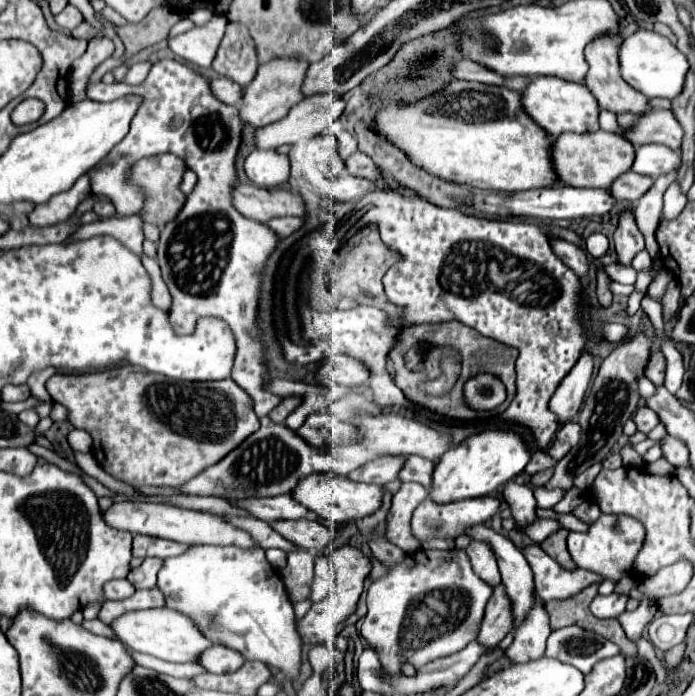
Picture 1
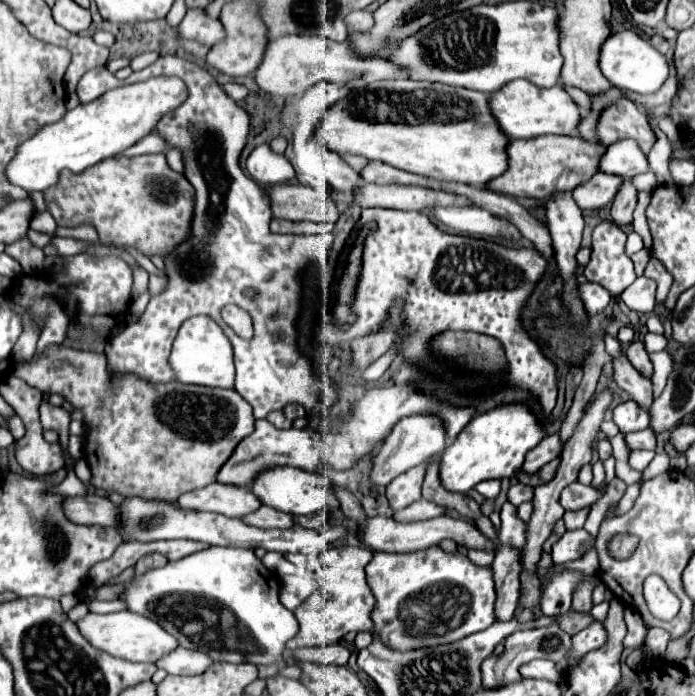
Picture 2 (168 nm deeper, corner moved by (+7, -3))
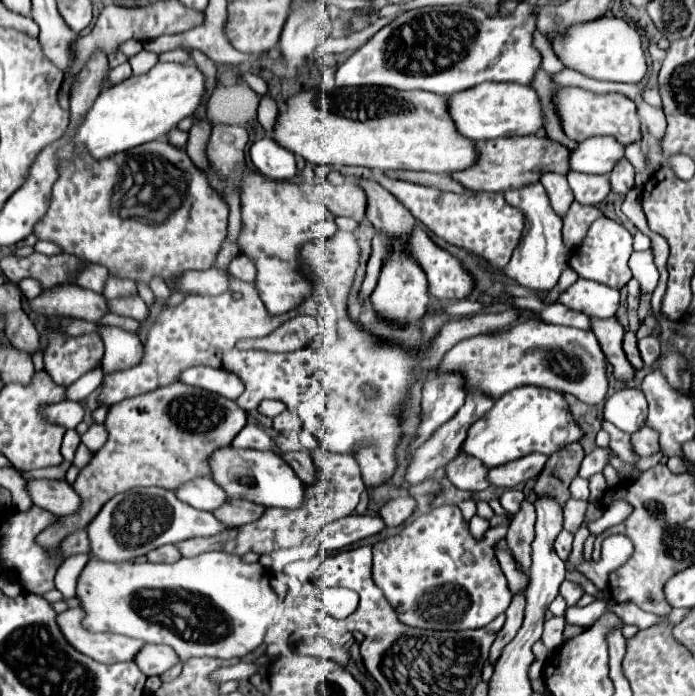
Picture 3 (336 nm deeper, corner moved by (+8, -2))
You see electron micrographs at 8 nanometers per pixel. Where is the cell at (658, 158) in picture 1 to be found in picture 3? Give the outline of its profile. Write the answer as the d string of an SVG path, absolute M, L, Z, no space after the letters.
M592 137L580 141L568 157L570 171L578 173L610 173L624 157L624 145L612 137Z

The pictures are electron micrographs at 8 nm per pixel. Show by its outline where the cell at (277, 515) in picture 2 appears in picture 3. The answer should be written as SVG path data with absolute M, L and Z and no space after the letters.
M228 499L228 503L224 503L224 507L214 511L212 515L216 515L216 519L226 523L226 527L242 527L244 523L256 521L262 513L264 513L264 507L260 507L252 501Z

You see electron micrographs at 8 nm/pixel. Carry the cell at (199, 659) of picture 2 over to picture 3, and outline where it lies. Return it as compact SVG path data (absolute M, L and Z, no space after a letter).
M144 645L140 655L136 655L134 663L138 663L144 675L162 675L166 669L178 663L176 653L166 645Z

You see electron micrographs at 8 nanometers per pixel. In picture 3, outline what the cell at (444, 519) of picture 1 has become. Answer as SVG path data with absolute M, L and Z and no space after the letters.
M396 497L386 501L380 507L378 515L384 519L386 527L398 527L412 515L414 509L416 509L416 501L412 497Z

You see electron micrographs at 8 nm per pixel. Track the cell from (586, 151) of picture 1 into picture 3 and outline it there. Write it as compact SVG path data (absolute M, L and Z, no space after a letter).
M526 135L526 137L506 137L506 139L492 139L484 143L476 143L476 153L478 159L472 167L464 171L456 171L450 177L462 183L462 187L472 189L472 191L508 191L508 189L518 189L528 183L534 183L540 179L544 171L556 171L556 173L568 173L568 149L562 147L560 143L550 141L548 137L536 137L536 135Z

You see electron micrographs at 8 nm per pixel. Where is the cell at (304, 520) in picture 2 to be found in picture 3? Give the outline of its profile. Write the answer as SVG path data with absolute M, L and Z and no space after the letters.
M358 445L354 447L352 453L334 453L328 451L324 447L316 447L316 449L308 449L308 453L312 455L316 467L318 467L318 475L320 481L312 483L306 487L306 501L304 507L298 509L276 509L276 507L268 507L264 511L264 517L256 519L256 523L248 523L244 527L232 527L228 531L224 531L224 535L212 535L212 537L194 537L194 539L186 539L178 543L178 549L182 553L182 557L196 557L200 553L206 551L228 551L234 555L244 555L248 551L254 551L258 555L266 555L272 553L276 549L286 549L286 547L294 547L304 543L308 537L318 535L320 529L324 529L328 523L342 519L346 515L350 515L360 499L360 493L364 491L364 483L360 477L360 465L354 459L354 453L358 451Z

